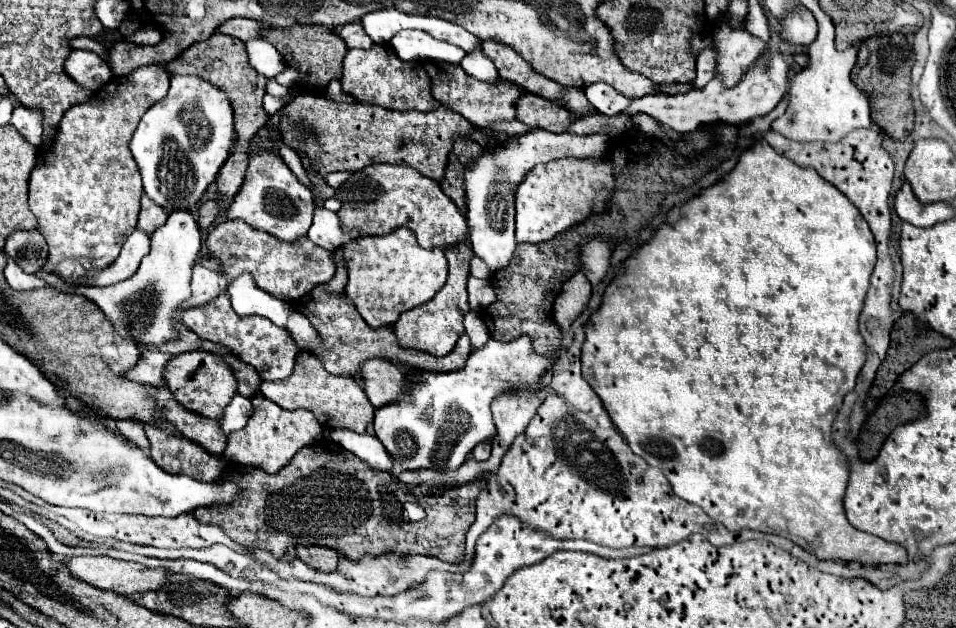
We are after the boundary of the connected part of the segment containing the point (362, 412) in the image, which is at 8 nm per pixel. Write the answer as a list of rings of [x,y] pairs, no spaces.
[[[299,354],[295,360],[295,370],[285,380],[263,382],[261,394],[285,410],[305,408],[315,414],[323,428],[351,428],[359,434],[365,432],[367,424],[373,422],[375,408],[367,400],[361,384],[355,378],[333,376],[323,368],[323,362],[313,354]]]

